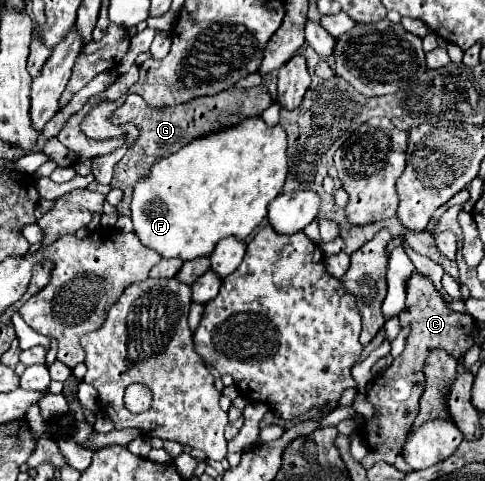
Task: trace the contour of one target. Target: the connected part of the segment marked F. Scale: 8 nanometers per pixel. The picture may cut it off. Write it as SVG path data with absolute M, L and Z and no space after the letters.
M257 116L257 118L243 118L237 126L229 126L229 128L223 128L223 130L219 130L219 132L213 132L213 134L209 134L209 136L195 138L193 142L185 144L185 146L183 146L181 150L177 150L175 154L171 154L171 156L167 156L167 158L161 158L161 160L153 166L151 174L149 174L147 178L143 178L143 180L137 182L137 186L135 186L135 190L133 190L133 212L131 212L131 214L133 214L133 216L131 216L131 220L133 220L133 230L135 230L135 234L139 236L139 240L141 240L147 248L159 252L163 258L193 260L193 258L199 258L199 256L209 256L209 254L213 252L213 246L217 246L217 242L219 242L221 238L233 234L233 236L237 236L239 240L245 240L245 238L249 238L249 236L253 234L253 230L267 218L267 206L269 206L269 202L271 202L277 194L281 194L283 184L285 184L285 178L287 178L287 134L285 134L283 126L281 126L281 124L277 124L277 126L267 126L261 116Z

